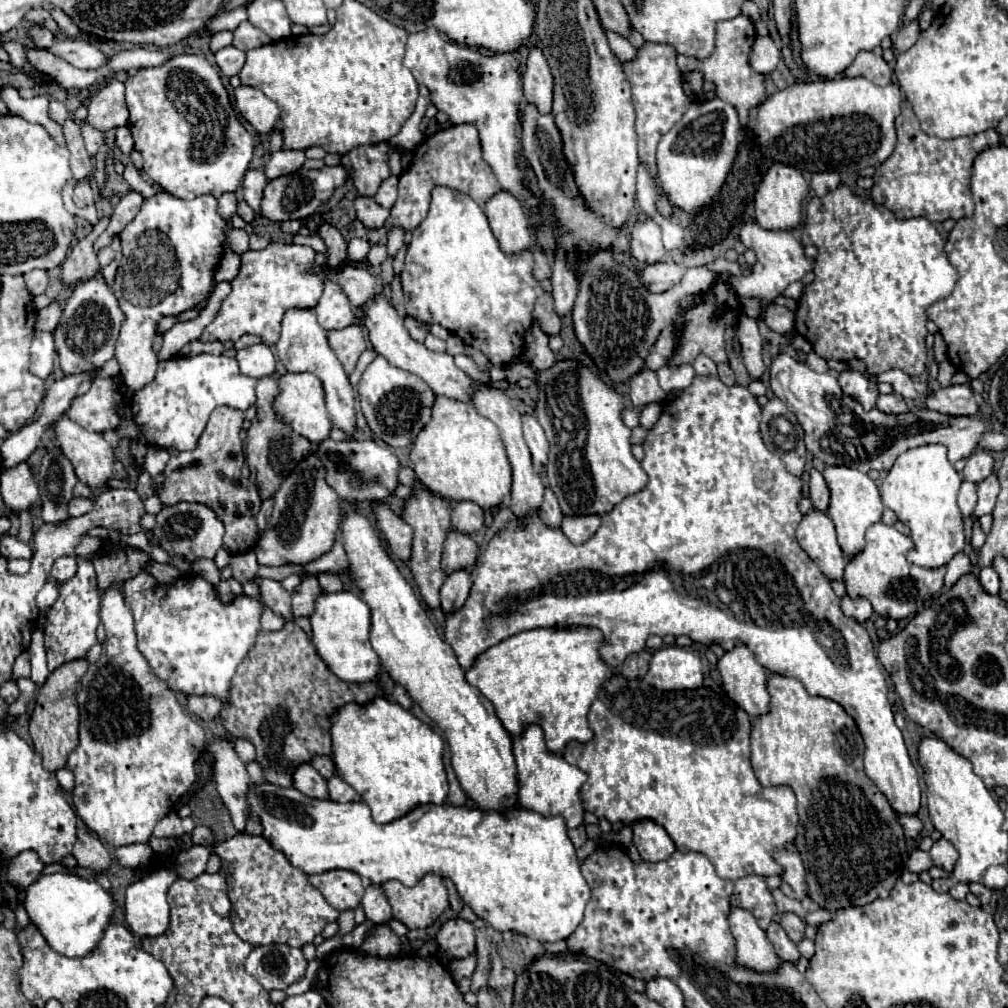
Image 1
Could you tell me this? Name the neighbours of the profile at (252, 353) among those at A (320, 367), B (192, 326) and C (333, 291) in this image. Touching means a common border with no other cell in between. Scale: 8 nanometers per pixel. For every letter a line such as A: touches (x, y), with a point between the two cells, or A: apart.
A: touches (274, 354)
B: apart
C: apart

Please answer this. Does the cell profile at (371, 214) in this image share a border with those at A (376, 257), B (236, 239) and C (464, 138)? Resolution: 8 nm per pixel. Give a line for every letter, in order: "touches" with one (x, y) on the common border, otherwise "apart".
A: apart
B: apart
C: touches (373, 228)

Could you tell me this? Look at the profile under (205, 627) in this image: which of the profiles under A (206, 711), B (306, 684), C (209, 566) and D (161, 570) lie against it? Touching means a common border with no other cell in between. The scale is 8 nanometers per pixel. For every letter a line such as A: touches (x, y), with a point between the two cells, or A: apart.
A: touches (207, 695)
B: touches (238, 666)
C: touches (204, 579)
D: touches (158, 580)

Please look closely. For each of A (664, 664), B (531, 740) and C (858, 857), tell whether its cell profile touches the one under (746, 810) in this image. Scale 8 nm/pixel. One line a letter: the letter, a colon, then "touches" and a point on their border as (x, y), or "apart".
A: touches (668, 690)
B: touches (582, 771)
C: touches (773, 785)

